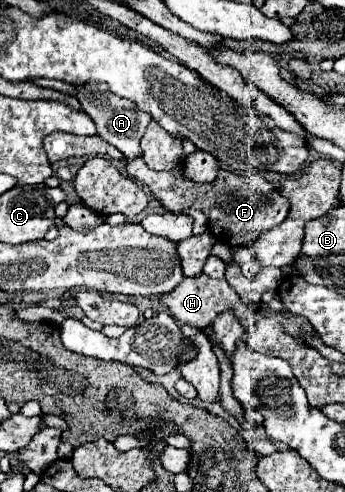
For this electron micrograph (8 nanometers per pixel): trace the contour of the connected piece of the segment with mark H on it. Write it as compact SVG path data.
M201 274L201 276L197 276L197 278L185 278L171 294L159 296L159 300L169 308L171 316L177 318L179 324L191 324L191 326L197 326L199 330L205 328L205 326L211 326L213 320L215 320L221 312L225 312L225 310L229 310L229 308L233 308L239 318L243 318L243 314L247 312L247 306L241 302L239 294L237 294L233 288L229 288L227 280L207 278L205 274Z

